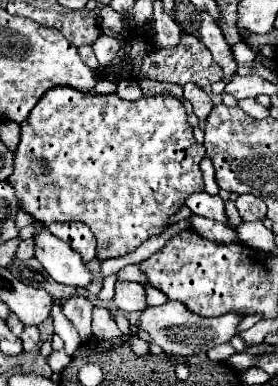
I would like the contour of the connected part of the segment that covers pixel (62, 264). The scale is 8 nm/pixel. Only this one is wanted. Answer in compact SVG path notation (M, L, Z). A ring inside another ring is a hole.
M39 227L33 239L35 239L35 259L57 283L81 289L91 283L91 273L83 265L81 255L73 251L65 241L49 233L47 227Z

